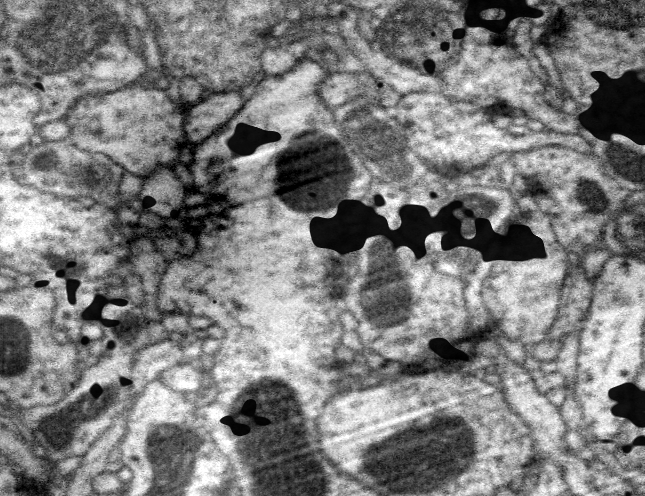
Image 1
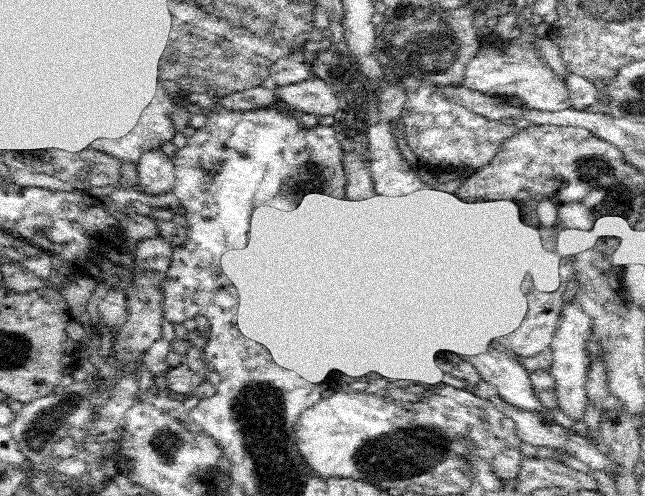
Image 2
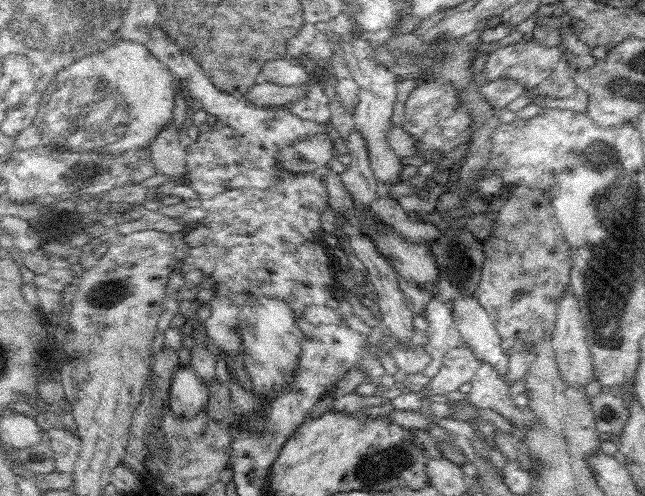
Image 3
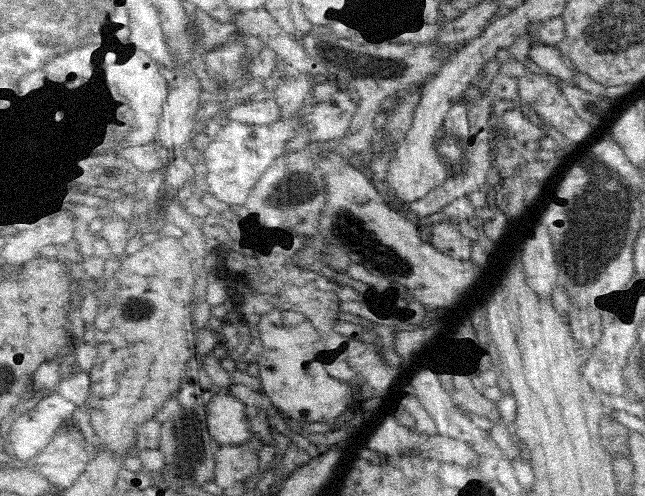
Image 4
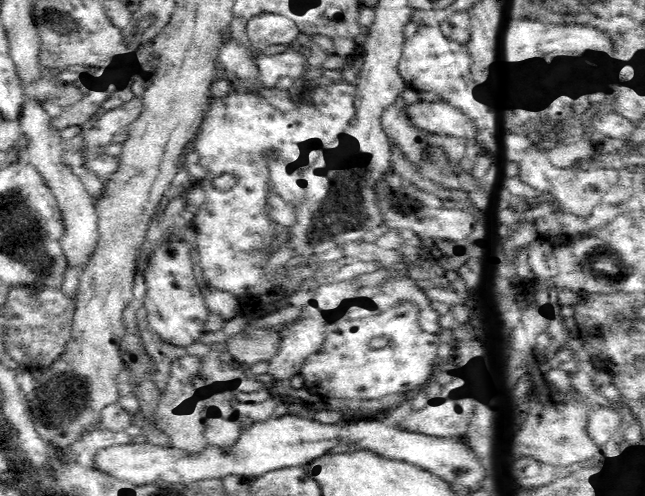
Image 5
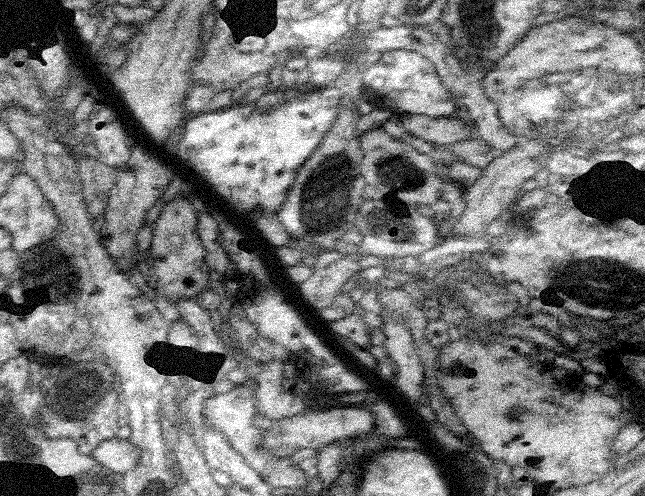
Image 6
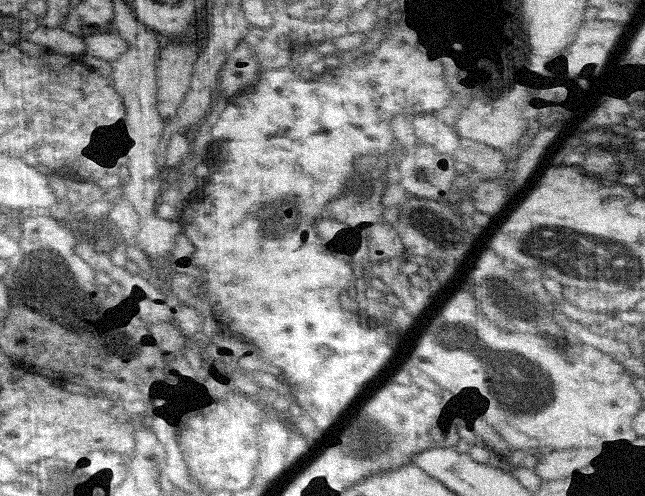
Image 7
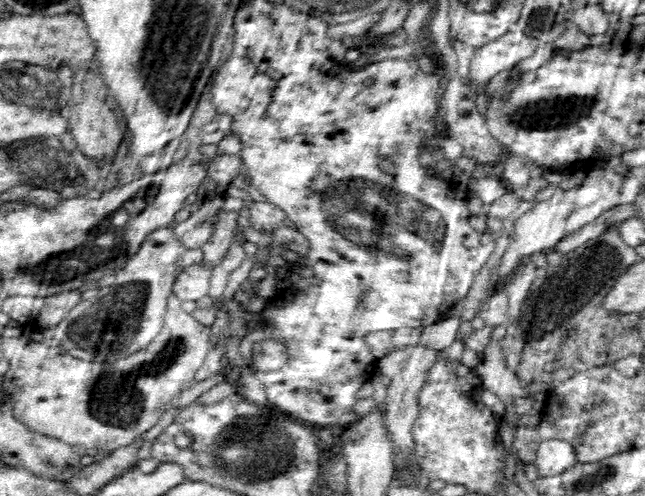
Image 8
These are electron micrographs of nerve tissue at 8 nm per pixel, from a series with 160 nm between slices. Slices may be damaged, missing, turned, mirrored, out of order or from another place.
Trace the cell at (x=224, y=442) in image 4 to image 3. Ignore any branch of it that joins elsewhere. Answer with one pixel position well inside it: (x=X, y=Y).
(x=188, y=395)

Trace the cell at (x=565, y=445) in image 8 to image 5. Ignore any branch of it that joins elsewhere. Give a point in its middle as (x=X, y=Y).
(x=285, y=442)

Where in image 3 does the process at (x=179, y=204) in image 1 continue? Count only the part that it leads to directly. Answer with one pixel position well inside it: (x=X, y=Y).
(x=170, y=158)

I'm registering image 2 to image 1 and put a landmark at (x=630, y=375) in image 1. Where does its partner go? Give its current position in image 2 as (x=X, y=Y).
(x=629, y=380)

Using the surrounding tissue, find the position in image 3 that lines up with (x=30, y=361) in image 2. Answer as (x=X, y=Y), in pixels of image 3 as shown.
(x=15, y=362)

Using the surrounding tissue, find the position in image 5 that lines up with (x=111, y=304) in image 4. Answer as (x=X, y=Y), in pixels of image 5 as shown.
(x=517, y=290)

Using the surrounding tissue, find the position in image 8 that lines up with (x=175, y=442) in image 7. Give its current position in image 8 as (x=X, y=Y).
(x=482, y=432)

